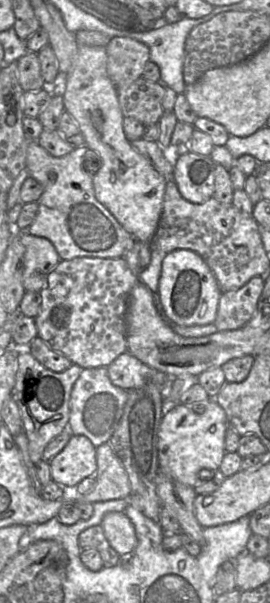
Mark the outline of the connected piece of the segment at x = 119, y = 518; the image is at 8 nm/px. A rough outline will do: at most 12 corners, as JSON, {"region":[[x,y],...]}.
{"region":[[109,512],[99,524],[112,548],[130,556],[138,544],[125,512]]}

